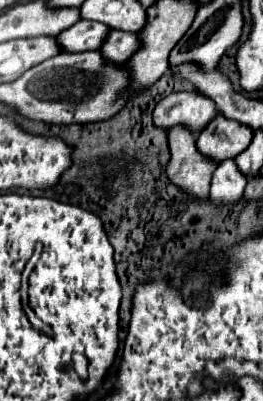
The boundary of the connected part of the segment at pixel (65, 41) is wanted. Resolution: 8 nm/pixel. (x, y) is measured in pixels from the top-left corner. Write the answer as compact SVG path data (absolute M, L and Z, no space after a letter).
M81 20L75 26L63 30L57 36L57 42L63 46L63 52L85 52L99 50L99 42L103 42L103 34L109 34L103 22L87 22Z

